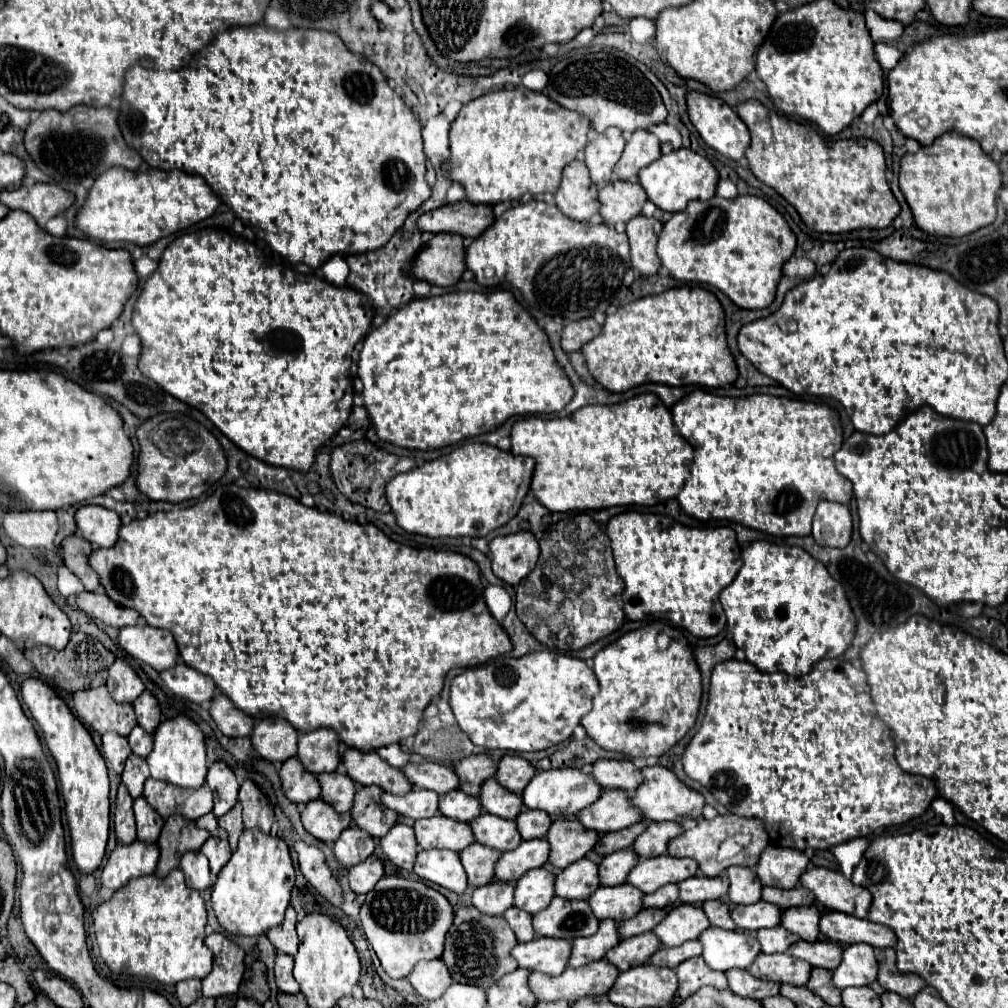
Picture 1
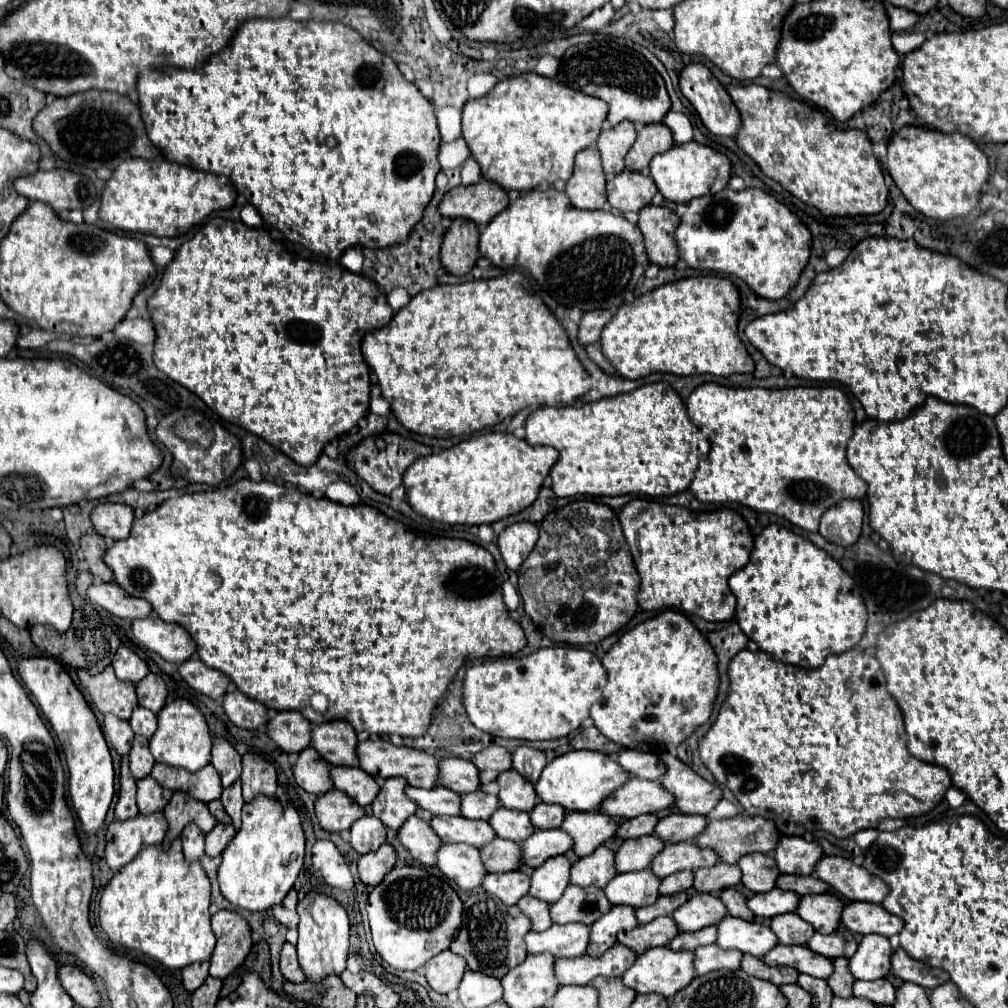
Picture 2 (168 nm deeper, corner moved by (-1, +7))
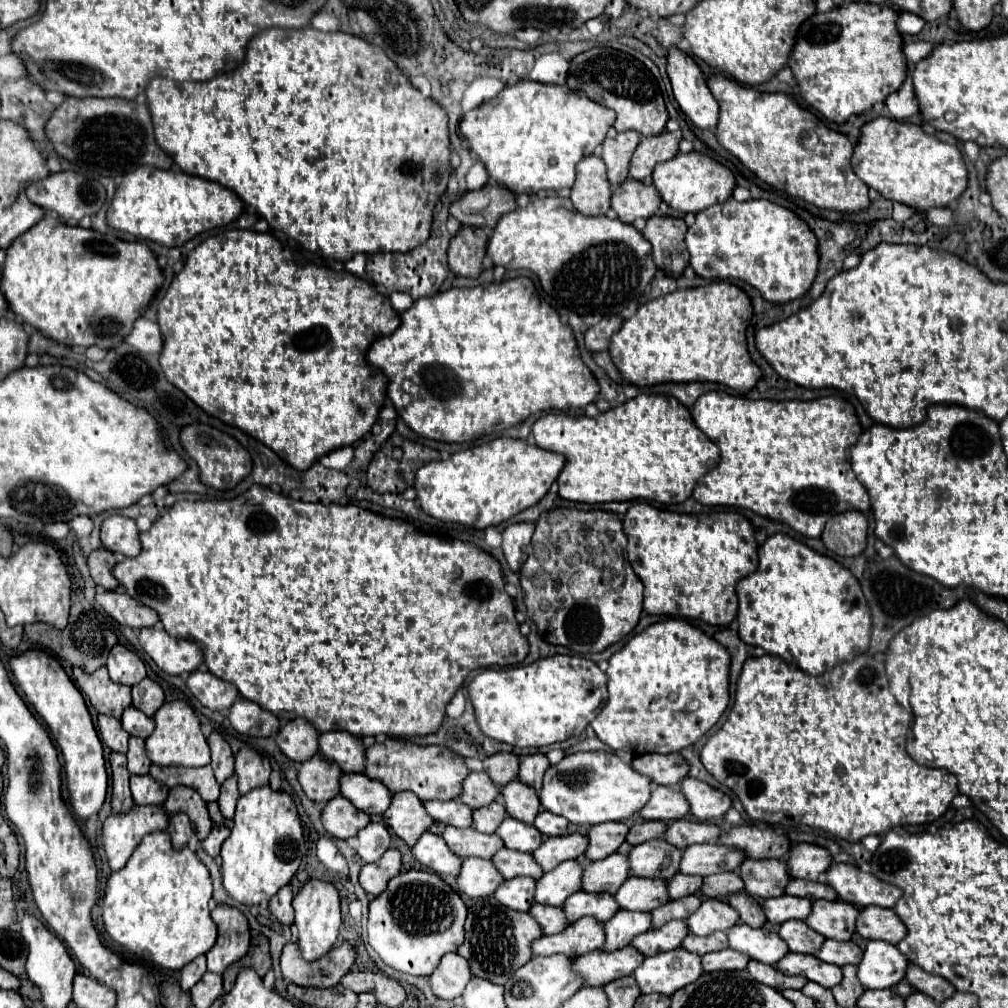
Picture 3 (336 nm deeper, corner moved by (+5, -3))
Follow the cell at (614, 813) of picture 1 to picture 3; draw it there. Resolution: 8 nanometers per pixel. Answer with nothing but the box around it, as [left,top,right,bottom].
[638,787,688,821]

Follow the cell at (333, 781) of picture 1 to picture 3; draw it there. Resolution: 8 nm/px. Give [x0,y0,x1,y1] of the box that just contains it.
[340,773,392,815]

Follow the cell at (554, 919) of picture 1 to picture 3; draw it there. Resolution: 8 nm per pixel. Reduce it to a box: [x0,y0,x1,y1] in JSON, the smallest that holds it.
[562,891,618,923]

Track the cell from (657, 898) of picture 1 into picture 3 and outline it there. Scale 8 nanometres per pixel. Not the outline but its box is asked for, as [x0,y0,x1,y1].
[668,873,702,899]

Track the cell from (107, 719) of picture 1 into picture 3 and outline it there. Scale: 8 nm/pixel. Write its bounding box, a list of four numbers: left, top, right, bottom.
[74,667,132,719]

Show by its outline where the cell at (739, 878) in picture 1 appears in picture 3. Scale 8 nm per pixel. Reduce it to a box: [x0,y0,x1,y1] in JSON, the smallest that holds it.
[740,859,790,899]

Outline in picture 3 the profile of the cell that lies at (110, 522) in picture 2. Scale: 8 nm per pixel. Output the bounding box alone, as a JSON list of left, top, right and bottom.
[100,515,140,557]

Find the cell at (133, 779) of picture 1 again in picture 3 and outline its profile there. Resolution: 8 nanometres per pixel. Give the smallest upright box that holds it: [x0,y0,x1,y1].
[128,737,150,775]

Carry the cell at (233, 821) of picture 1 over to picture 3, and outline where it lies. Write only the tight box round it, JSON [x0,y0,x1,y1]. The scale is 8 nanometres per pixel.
[218,775,240,819]

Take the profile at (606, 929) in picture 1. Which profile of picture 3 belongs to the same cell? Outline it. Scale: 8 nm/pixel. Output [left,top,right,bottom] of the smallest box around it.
[604,909,650,951]

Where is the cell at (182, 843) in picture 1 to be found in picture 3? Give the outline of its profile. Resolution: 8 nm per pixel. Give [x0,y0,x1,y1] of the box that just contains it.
[162,787,212,841]

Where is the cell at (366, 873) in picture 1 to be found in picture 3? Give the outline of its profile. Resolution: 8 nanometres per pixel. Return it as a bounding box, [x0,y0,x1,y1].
[360,849,400,897]

